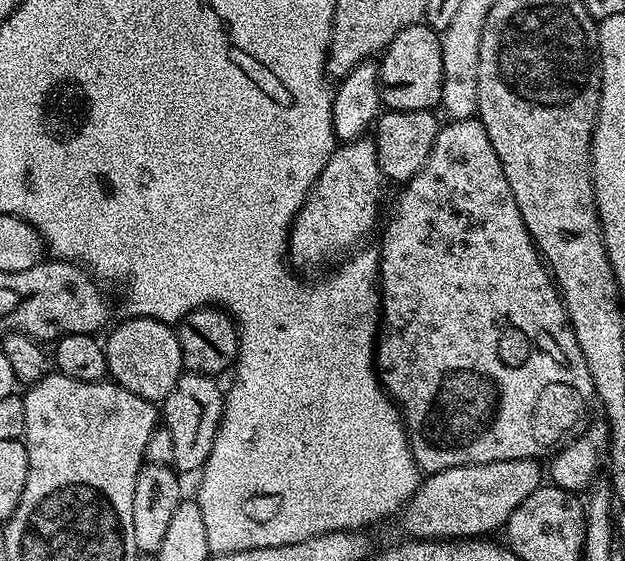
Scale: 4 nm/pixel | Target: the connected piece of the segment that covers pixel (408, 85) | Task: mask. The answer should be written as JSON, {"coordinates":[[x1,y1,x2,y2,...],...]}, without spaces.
{"coordinates":[[421,21,402,29,378,59,380,102,389,111,432,111,442,97,442,49,440,35]]}

